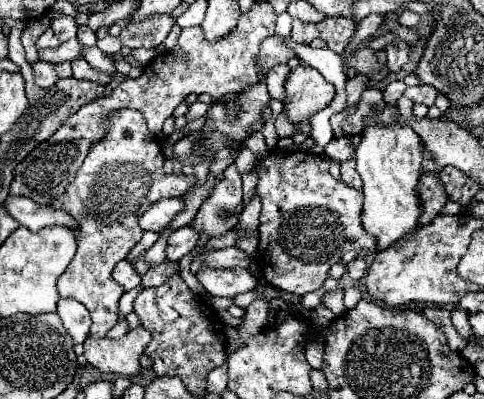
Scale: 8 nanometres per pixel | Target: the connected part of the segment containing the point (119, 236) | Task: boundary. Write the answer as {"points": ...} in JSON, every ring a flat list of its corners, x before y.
{"points":[[118,110,108,120,112,126,106,136,90,146,74,182,50,204,66,210,78,222,80,240,80,262,72,262,60,276,58,292,62,298,74,298,88,308,92,316,90,334,98,338,106,336,118,320,118,300,124,288,114,282,112,270,120,260,128,258,128,252,142,238,144,230,138,226,138,218,154,202,184,196,196,184,196,176,170,178,162,172,166,158,138,110]]}

